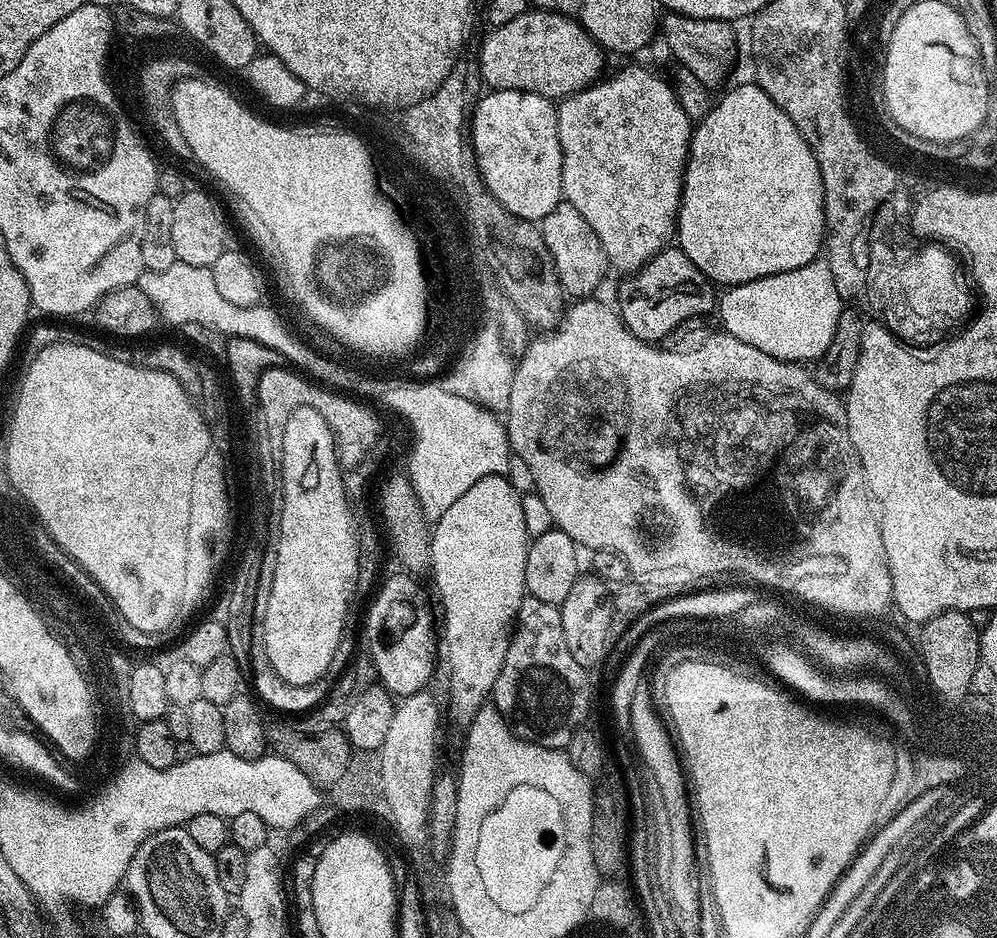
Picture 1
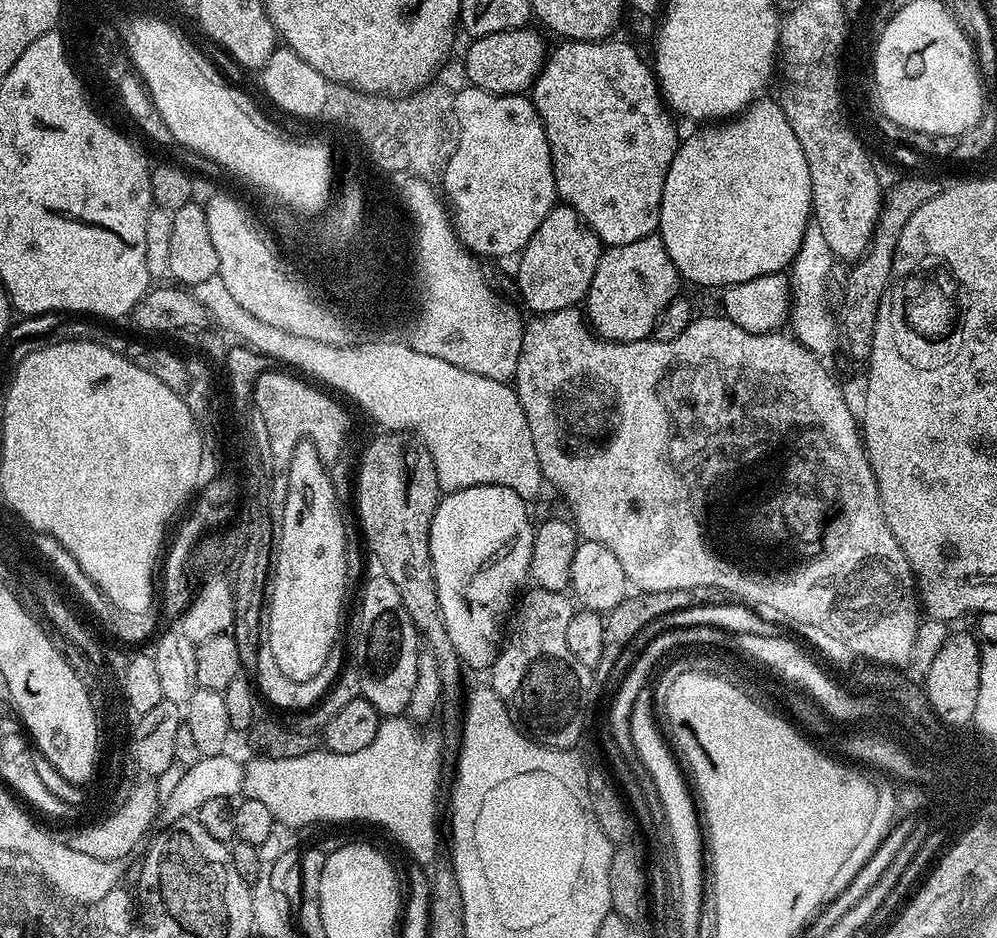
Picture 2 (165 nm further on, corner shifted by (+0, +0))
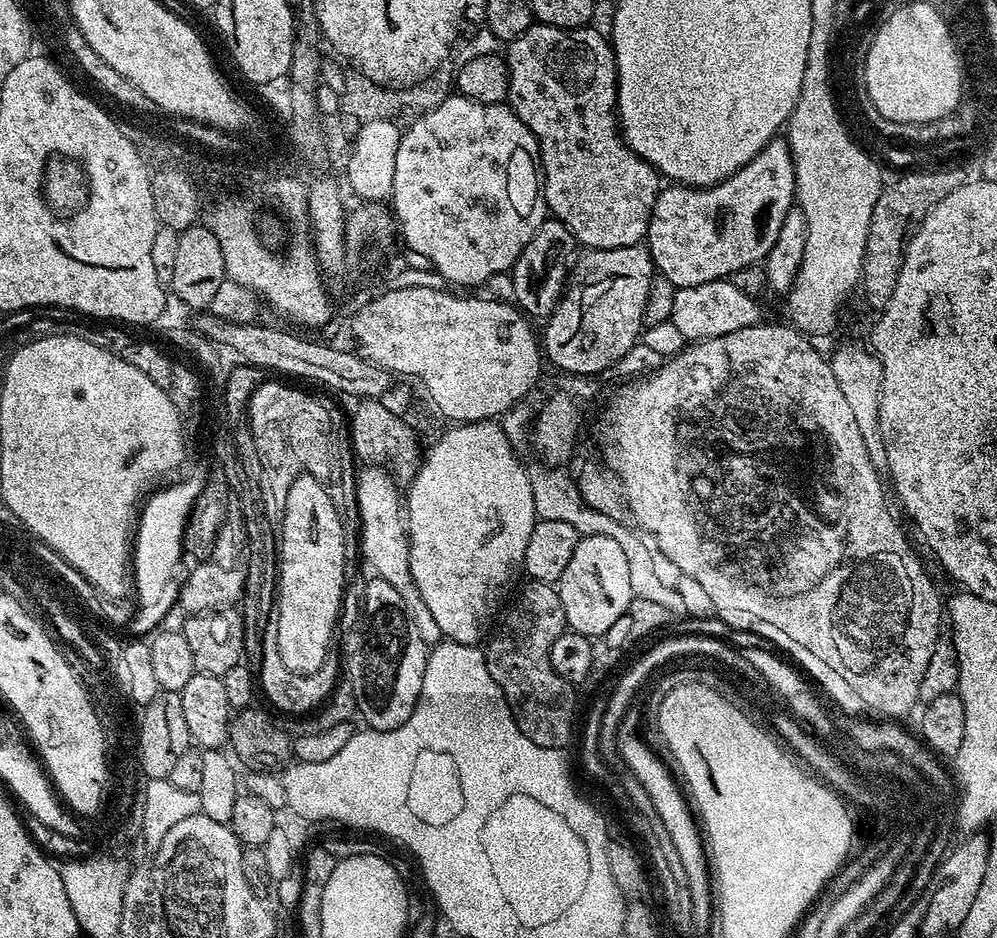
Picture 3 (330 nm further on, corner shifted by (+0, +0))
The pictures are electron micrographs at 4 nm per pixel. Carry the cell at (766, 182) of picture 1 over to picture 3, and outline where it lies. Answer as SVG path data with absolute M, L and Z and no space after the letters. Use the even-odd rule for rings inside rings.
M784 138L771 140L753 160L746 162L746 166L739 168L733 176L727 176L720 184L709 188L661 187L646 237L646 247L657 273L679 289L730 278L746 266L760 264L778 240L778 230L782 228L788 211L794 207L795 198L796 175L792 151Z

